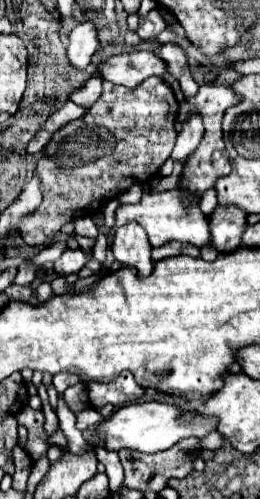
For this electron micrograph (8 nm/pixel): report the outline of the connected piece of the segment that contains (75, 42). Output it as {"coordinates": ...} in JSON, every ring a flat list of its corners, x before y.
{"coordinates":[[85,21,69,33,67,59,75,69,85,69,91,63,91,57,97,51,97,47,97,31,89,21]]}

